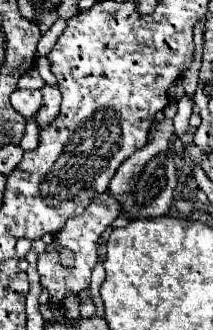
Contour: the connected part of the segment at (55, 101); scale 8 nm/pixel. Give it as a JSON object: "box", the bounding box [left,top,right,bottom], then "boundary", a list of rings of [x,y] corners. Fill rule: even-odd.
{"box":[35,83,61,127],"boundary":[[[45,83],[41,87],[41,95],[43,95],[43,103],[41,103],[41,109],[35,115],[39,127],[53,121],[59,115],[59,105],[61,105],[61,91],[59,91],[57,85],[47,85]]]}

